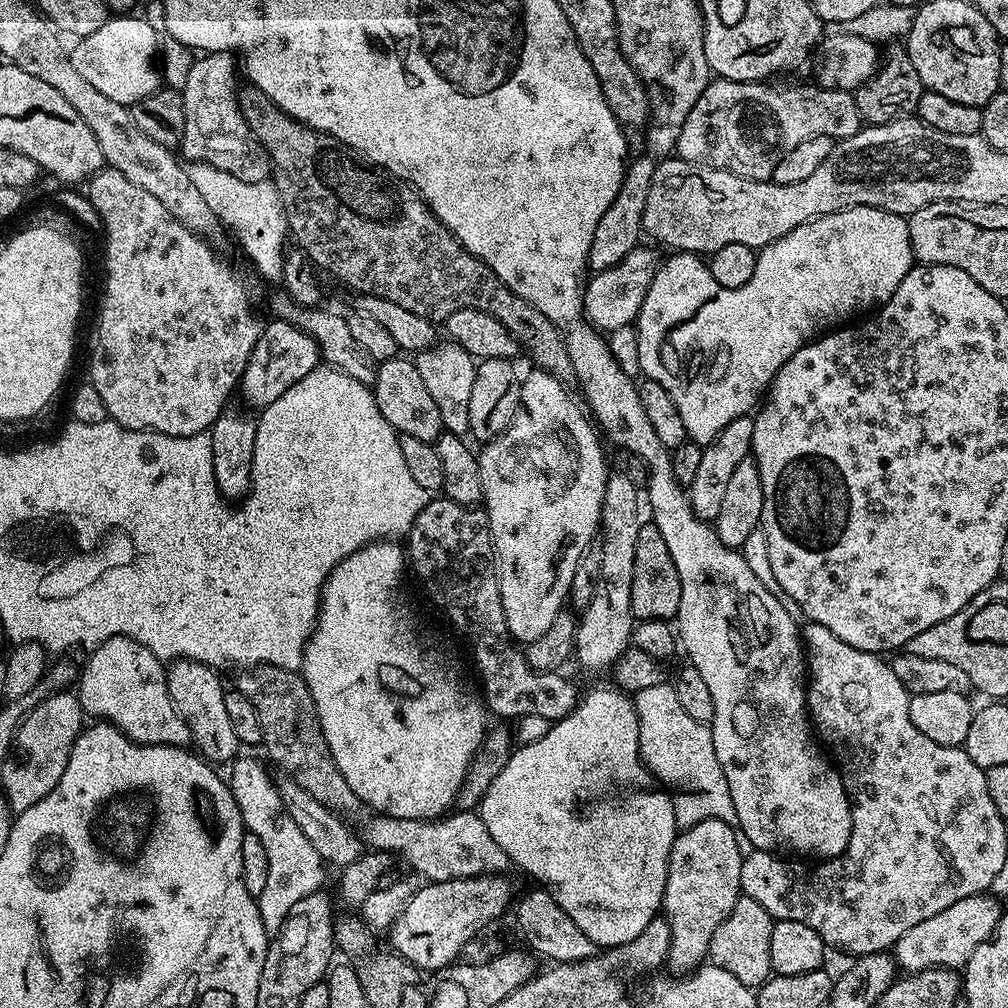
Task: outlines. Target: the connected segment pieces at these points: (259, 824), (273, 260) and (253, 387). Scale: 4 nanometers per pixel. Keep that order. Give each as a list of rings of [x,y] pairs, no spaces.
[[[241,755],[231,761],[232,777],[226,783],[232,789],[234,802],[238,802],[238,810],[244,819],[244,827],[253,832],[266,849],[266,862],[270,862],[270,871],[266,873],[266,890],[258,897],[262,926],[270,934],[276,934],[287,921],[291,910],[302,898],[321,891],[324,885],[326,865],[321,860],[318,850],[310,846],[306,834],[298,830],[294,818],[284,809],[284,797],[280,795],[277,781],[250,757]]]
[[[193,161],[187,165],[190,182],[197,187],[198,194],[205,199],[206,206],[215,219],[220,219],[236,234],[238,242],[245,254],[268,282],[283,281],[285,253],[281,252],[280,244],[287,235],[285,212],[281,196],[273,183],[260,183],[258,186],[239,184],[235,178],[214,169],[209,163]]]
[[[279,318],[273,321],[273,324],[263,325],[258,342],[248,359],[244,377],[238,385],[239,391],[244,391],[245,398],[256,410],[262,410],[270,402],[282,398],[282,394],[286,394],[294,382],[302,382],[302,378],[306,378],[306,374],[310,374],[321,363],[320,347],[310,333]]]

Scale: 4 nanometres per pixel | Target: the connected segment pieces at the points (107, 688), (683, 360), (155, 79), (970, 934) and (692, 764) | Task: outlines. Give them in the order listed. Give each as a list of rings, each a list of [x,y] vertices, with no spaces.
[[[112,636],[103,640],[87,653],[88,661],[80,672],[80,692],[78,699],[81,708],[89,717],[113,724],[125,732],[136,744],[168,744],[172,748],[192,744],[192,735],[186,722],[178,714],[168,689],[168,674],[165,665],[142,642],[129,636]]]
[[[858,206],[834,214],[826,214],[822,218],[811,220],[794,230],[790,230],[790,234],[786,234],[775,240],[774,243],[759,249],[754,274],[750,277],[750,282],[746,282],[746,286],[738,286],[737,288],[717,286],[717,283],[714,282],[714,274],[710,274],[707,263],[699,255],[691,252],[672,254],[672,257],[665,264],[663,261],[657,267],[656,276],[650,282],[650,292],[646,294],[640,307],[640,314],[634,321],[636,337],[638,338],[638,358],[640,359],[641,373],[647,379],[658,382],[662,386],[662,390],[666,390],[666,394],[670,394],[670,398],[674,398],[674,406],[678,406],[678,414],[682,414],[682,423],[686,425],[688,439],[703,446],[714,438],[718,438],[718,434],[722,434],[722,430],[726,430],[726,426],[730,426],[730,422],[734,422],[734,418],[751,413],[761,403],[762,397],[772,385],[772,379],[776,377],[778,370],[782,370],[784,363],[799,348],[804,347],[806,342],[811,341],[817,334],[823,333],[829,327],[827,324],[832,319],[840,320],[836,322],[844,322],[847,321],[844,319],[852,311],[860,312],[863,308],[873,307],[872,309],[875,309],[877,306],[883,306],[892,297],[894,290],[898,290],[902,278],[906,278],[906,274],[913,266],[914,257],[907,219],[893,212],[878,210],[870,206]]]
[[[116,14],[108,19],[94,34],[81,36],[71,45],[70,55],[74,70],[106,98],[131,106],[161,87],[158,71],[158,34],[146,19],[136,14]]]
[[[981,894],[962,898],[962,902],[946,906],[946,910],[934,914],[934,918],[926,918],[926,922],[918,922],[918,926],[910,926],[910,930],[906,930],[906,934],[902,934],[902,938],[895,942],[895,963],[908,974],[927,968],[963,969],[974,950],[978,950],[982,942],[991,938],[992,931],[1000,921],[1002,909],[990,897],[991,895]]]
[[[668,682],[635,693],[634,703],[640,727],[640,759],[671,796],[677,829],[689,828],[703,820],[721,820],[733,826],[738,825],[734,798],[730,796],[730,786],[726,786],[726,774],[722,774],[722,766],[718,766],[718,754],[714,754],[711,727],[702,722],[694,722],[694,718],[690,718],[690,714],[682,710],[676,689]]]

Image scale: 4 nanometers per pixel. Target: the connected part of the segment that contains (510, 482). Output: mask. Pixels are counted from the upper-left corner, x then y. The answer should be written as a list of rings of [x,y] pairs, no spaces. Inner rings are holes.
[[[532,370],[528,377],[525,375],[520,382],[520,406],[523,415],[528,415],[528,420],[523,420],[523,418],[513,420],[512,425],[501,436],[487,441],[481,447],[484,449],[479,449],[478,452],[480,473],[482,474],[482,507],[488,513],[488,529],[492,532],[492,544],[496,547],[496,571],[500,573],[500,593],[508,623],[508,635],[524,646],[533,644],[538,638],[542,638],[542,634],[546,634],[546,630],[550,630],[550,622],[554,622],[554,618],[565,607],[566,601],[569,599],[570,582],[574,582],[574,570],[578,566],[578,558],[582,558],[582,550],[586,550],[588,543],[597,539],[604,491],[610,475],[610,469],[604,465],[604,448],[600,445],[599,440],[601,437],[598,435],[593,421],[586,415],[585,409],[583,407],[580,409],[576,405],[575,398],[568,393],[568,387],[569,385],[565,381],[558,379],[551,372]]]

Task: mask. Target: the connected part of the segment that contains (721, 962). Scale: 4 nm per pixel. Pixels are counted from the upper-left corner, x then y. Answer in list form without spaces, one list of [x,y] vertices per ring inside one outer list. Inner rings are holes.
[[[740,895],[726,922],[722,922],[722,926],[714,930],[714,938],[710,938],[708,960],[714,966],[734,974],[734,978],[738,978],[738,982],[742,982],[747,988],[759,989],[773,975],[770,962],[770,934],[773,923],[774,917],[762,906],[758,906],[754,898]]]

